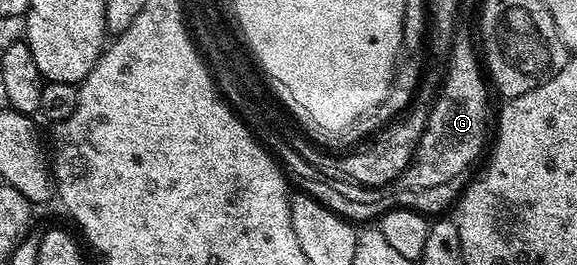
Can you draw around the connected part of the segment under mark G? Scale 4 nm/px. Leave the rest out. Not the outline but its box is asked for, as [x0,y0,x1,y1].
[404,19,489,189]

